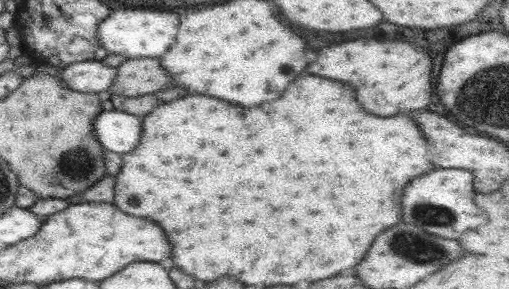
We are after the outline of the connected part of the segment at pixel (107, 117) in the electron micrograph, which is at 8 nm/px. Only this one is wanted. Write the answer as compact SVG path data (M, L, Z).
M101 110L92 121L95 139L103 150L127 153L135 147L141 133L141 118L117 111Z

